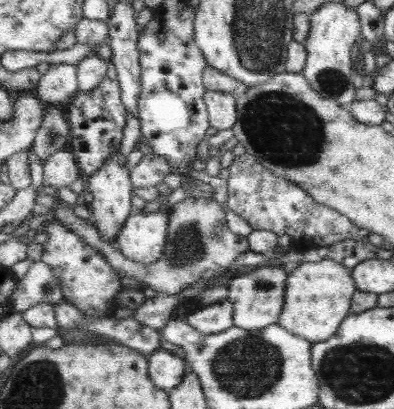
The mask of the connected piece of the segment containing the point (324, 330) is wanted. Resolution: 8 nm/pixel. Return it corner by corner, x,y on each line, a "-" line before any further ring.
331,259
301,263
289,277
289,295
285,295
285,315
280,315
281,327
293,331
293,335
323,342
337,333
337,327
350,315
350,304
356,287
349,272

